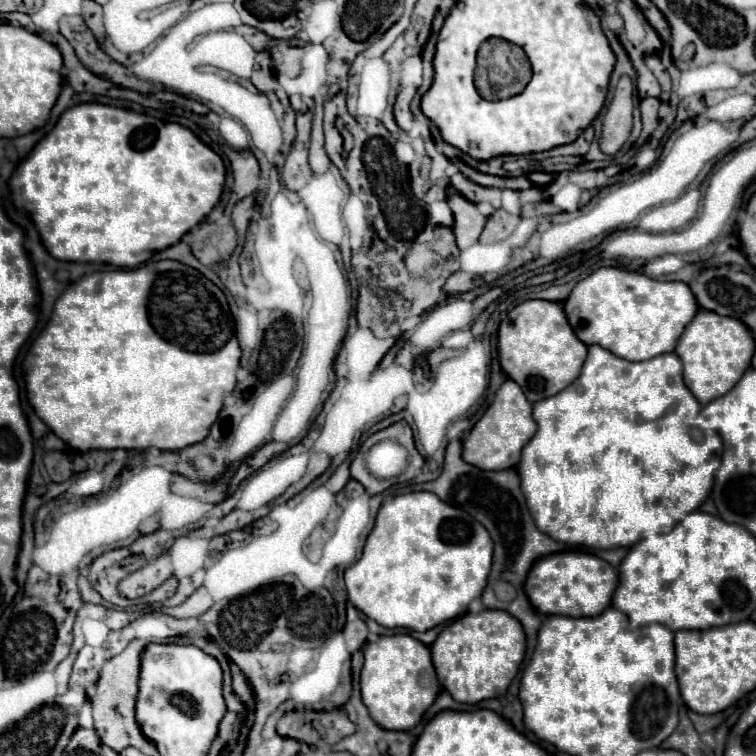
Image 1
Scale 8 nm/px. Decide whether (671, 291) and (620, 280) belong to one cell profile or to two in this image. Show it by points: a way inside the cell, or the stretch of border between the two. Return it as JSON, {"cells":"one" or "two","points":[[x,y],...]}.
{"cells":"one","points":[[669,289]]}

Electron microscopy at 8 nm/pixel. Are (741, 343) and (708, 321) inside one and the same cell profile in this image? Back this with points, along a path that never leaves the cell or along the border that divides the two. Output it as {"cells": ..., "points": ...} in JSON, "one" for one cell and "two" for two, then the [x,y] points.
{"cells":"one","points":[[737,343]]}

